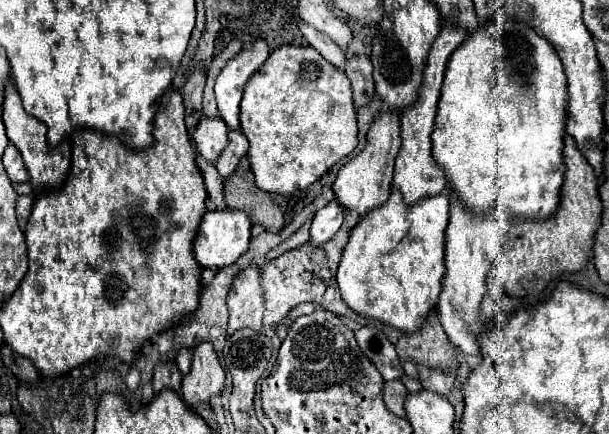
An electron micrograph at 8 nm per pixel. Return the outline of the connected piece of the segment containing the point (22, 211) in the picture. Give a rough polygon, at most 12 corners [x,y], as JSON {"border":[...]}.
{"border":[[33,196],[17,198],[17,220],[27,226],[33,208]]}

